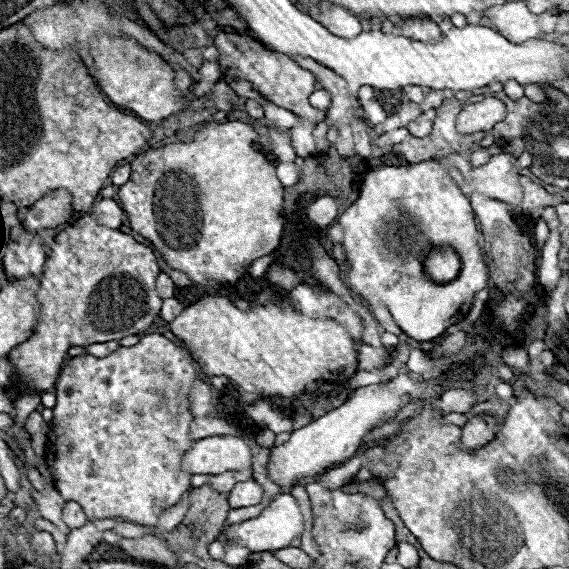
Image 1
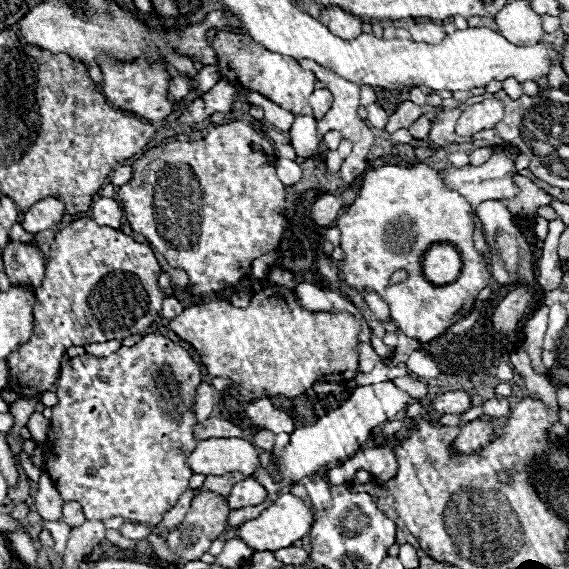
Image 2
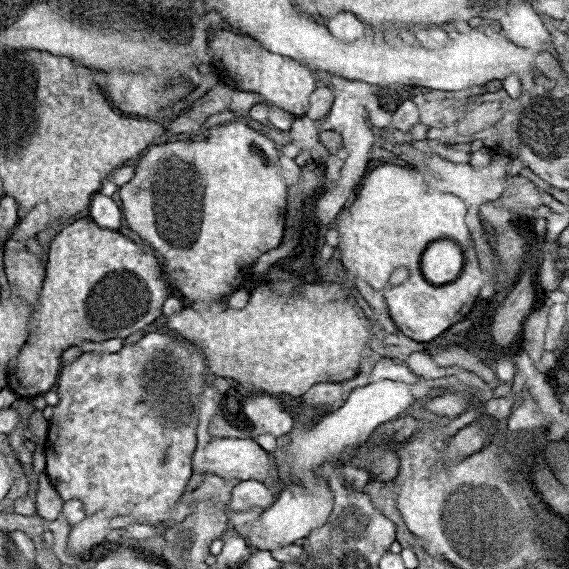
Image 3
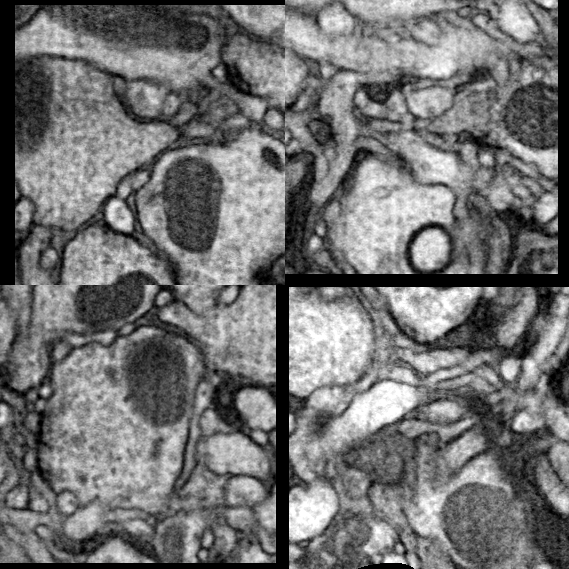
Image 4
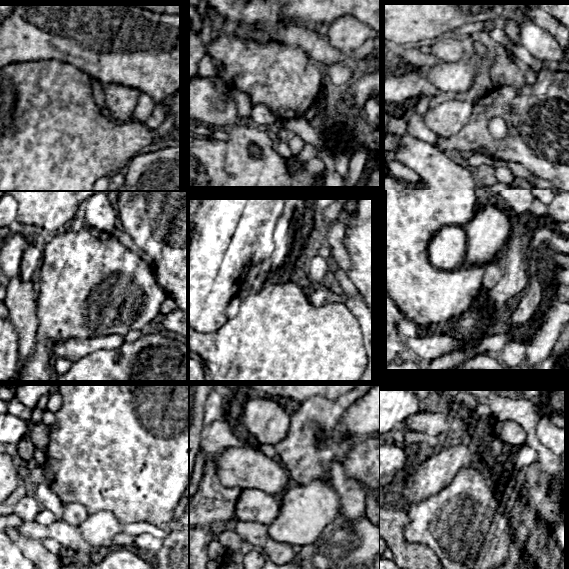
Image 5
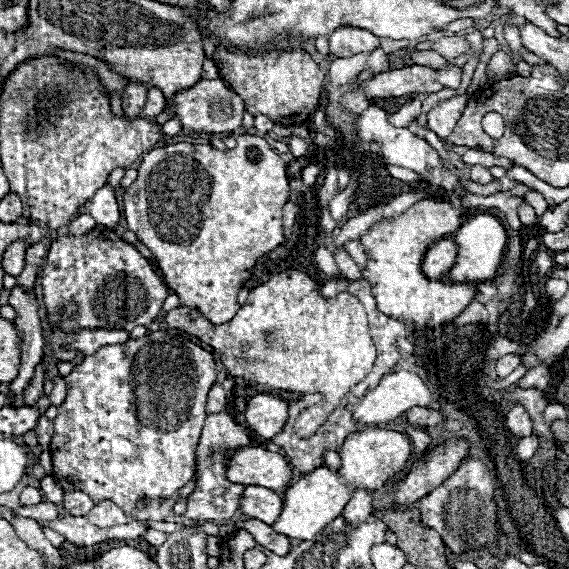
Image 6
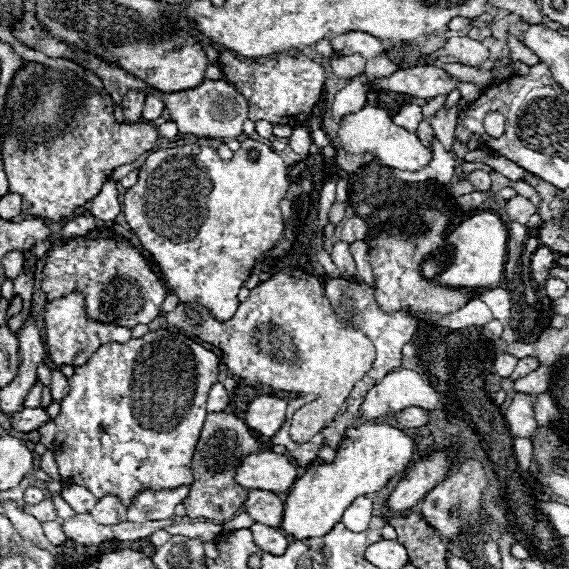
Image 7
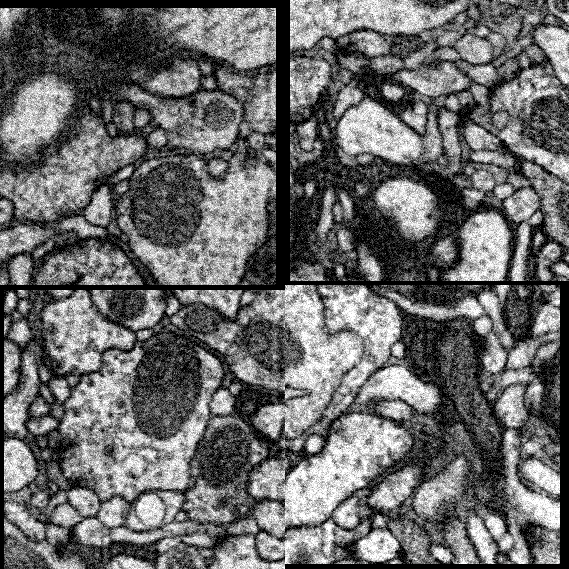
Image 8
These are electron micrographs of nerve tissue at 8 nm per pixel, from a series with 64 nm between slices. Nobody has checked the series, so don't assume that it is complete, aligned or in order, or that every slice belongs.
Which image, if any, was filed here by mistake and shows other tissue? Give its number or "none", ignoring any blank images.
none

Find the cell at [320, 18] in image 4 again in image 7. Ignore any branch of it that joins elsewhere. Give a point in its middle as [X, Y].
[355, 43]

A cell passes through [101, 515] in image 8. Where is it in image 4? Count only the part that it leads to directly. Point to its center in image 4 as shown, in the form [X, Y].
[89, 522]

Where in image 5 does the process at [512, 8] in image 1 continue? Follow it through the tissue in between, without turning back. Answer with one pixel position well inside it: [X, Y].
[542, 45]

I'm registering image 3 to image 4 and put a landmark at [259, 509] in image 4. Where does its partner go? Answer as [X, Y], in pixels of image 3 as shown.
[268, 515]

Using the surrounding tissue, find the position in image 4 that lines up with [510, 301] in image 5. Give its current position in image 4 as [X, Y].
[507, 314]

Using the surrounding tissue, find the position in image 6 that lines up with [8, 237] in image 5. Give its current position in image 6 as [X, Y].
[12, 235]

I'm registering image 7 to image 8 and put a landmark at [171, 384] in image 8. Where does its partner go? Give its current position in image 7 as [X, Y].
[168, 379]

